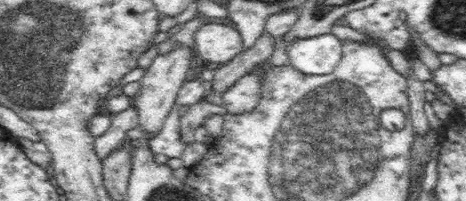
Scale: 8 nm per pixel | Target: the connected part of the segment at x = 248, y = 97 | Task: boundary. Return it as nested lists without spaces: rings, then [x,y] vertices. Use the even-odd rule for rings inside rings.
[[[245,74],[222,93],[223,113],[240,114],[251,111],[261,99],[261,79],[263,75]]]

